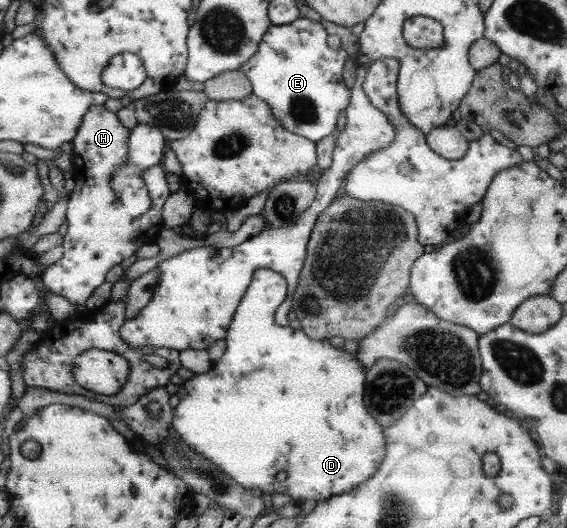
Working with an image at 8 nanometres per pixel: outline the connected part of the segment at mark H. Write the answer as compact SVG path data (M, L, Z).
M104 105L91 106L85 112L75 137L70 141L73 144L71 154L74 157L74 189L66 208L68 230L60 244L65 248L65 253L63 253L63 258L60 261L49 265L42 273L42 284L48 291L58 295L60 300L64 299L74 305L86 305L88 298L93 295L93 291L105 283L105 275L112 267L133 256L143 245L155 243L158 233L163 229L161 223L162 210L171 192L165 178L166 172L161 165L148 167L142 173L149 199L151 199L151 208L149 208L149 212L139 218L125 210L112 191L111 185L109 185L113 173L122 167L124 161L128 161L130 132L129 128L124 127L119 122L116 112L109 111Z

